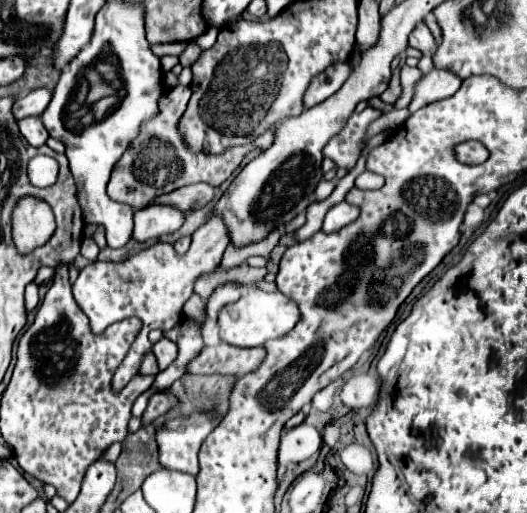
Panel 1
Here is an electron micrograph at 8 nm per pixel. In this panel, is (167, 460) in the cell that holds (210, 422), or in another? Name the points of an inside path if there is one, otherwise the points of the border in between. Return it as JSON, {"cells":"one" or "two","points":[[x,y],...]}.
{"cells":"one","points":[[172,452]]}

